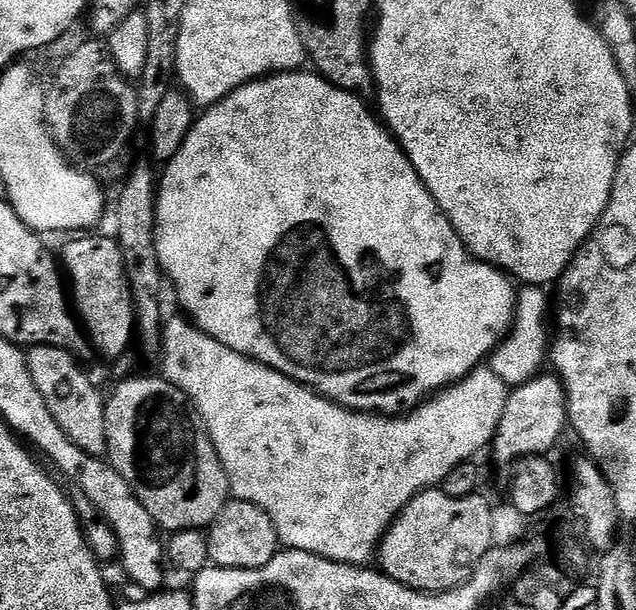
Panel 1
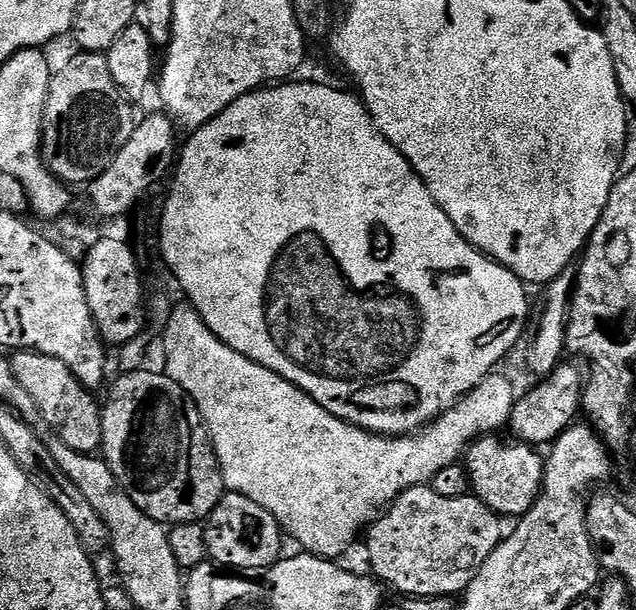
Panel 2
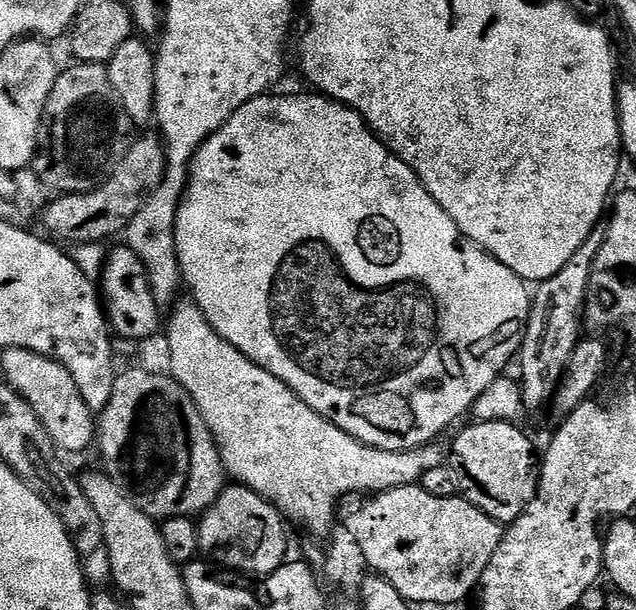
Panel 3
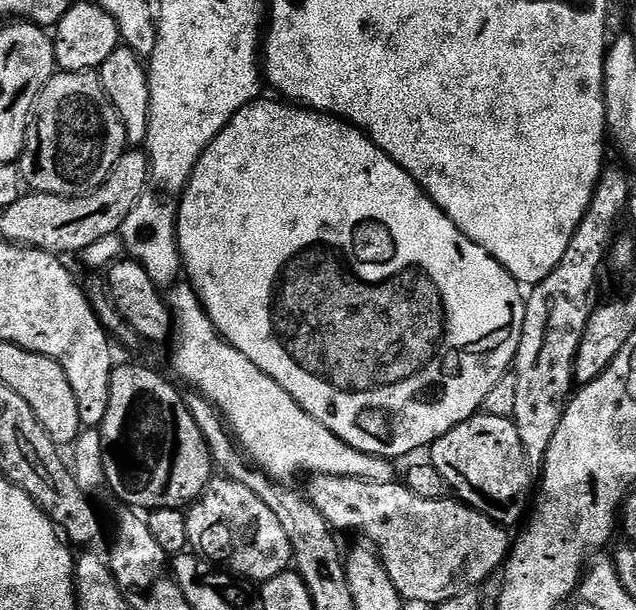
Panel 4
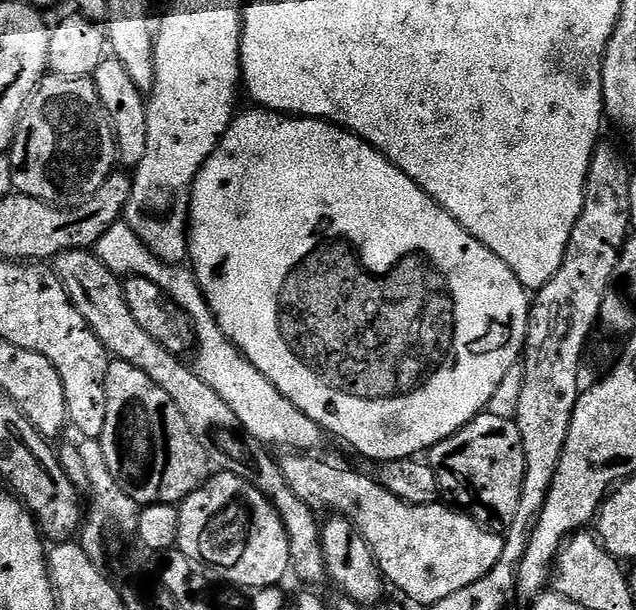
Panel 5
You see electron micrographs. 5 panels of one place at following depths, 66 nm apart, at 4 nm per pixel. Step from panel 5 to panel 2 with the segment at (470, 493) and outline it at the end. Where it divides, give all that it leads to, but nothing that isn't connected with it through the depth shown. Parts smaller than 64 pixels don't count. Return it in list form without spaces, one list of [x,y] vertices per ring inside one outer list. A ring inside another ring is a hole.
[[[489,434],[469,444],[466,467],[471,491],[484,505],[501,518],[519,518],[534,506],[544,485],[543,455],[539,456],[533,445],[515,438],[503,440],[503,435]]]

